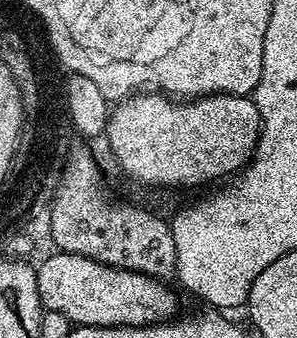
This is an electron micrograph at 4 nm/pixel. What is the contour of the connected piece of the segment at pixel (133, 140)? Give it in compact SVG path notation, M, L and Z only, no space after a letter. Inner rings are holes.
M225 92L188 98L183 102L167 94L133 94L111 109L107 136L108 148L117 166L138 183L149 184L152 188L192 188L211 180L223 181L243 169L251 160L260 137L260 115L255 99Z

